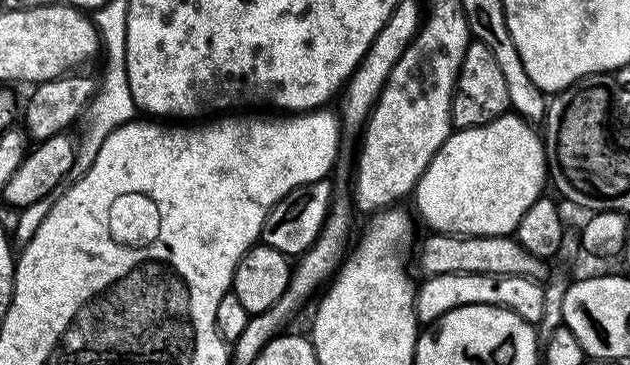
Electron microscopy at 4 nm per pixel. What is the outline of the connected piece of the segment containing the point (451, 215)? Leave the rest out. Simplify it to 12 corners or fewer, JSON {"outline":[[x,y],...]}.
{"outline":[[521,116],[459,128],[412,193],[434,234],[508,236],[548,184]]}

